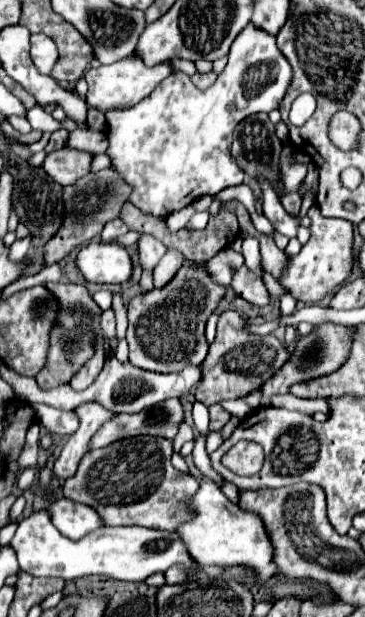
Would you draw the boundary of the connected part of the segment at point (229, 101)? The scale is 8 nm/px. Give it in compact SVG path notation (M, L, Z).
M249 24L231 44L229 62L211 88L199 90L191 84L187 74L173 72L151 92L151 96L143 98L143 102L135 104L133 108L105 112L109 138L107 154L111 156L111 168L117 170L121 178L133 186L129 202L153 216L169 216L171 212L195 202L199 196L215 196L227 186L241 184L245 174L229 154L231 134L243 118L259 112L269 114L271 110L277 110L289 86L291 66L287 58L283 58L275 36Z

